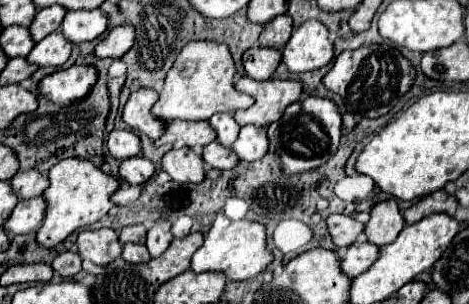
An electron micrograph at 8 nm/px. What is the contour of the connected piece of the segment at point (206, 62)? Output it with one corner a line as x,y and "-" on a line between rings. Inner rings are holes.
191,42
183,46
175,64
165,76
165,84
159,92
159,100
153,104
151,114
163,122
171,120
209,120
217,112
237,112
249,108
253,98
233,88
235,64
231,52
219,42

